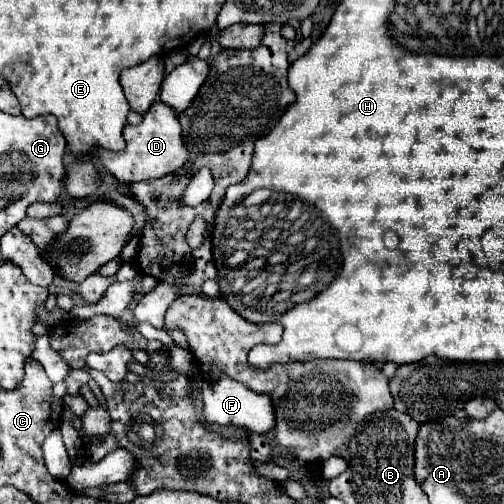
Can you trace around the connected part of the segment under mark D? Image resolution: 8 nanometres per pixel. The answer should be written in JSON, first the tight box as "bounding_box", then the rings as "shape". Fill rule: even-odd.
{"bounding_box":[99,102,189,184],"shape":[[[163,102],[151,104],[151,108],[145,112],[143,120],[137,126],[127,126],[123,130],[123,138],[127,142],[127,148],[123,152],[99,150],[101,162],[123,184],[161,178],[165,174],[181,170],[189,160],[189,150],[183,144],[183,130],[177,120],[177,112]]]}

